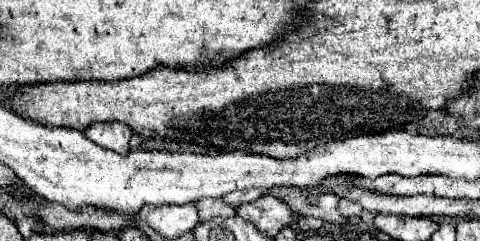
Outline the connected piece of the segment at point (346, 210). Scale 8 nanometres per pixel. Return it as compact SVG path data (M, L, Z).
M341 198L341 200L339 200L337 210L339 210L339 214L341 214L341 216L345 216L345 218L359 216L359 214L363 212L363 208L361 208L357 202L351 202L351 200L347 200L347 198Z

